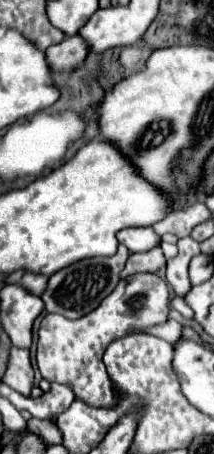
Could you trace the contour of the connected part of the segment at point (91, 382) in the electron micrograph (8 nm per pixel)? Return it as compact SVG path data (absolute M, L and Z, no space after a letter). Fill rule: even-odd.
M140 274L140 276L130 276L128 280L122 280L114 288L114 292L102 300L102 304L100 304L100 308L96 308L96 312L90 312L88 316L84 316L80 320L68 320L60 314L46 314L42 320L42 326L40 326L38 352L36 352L36 364L38 364L40 374L48 382L66 384L68 388L72 388L76 400L82 400L94 408L112 406L116 402L116 396L112 392L112 382L108 380L108 372L102 362L104 350L108 348L108 344L112 340L118 340L118 338L124 338L130 334L146 334L148 328L152 328L156 324L164 324L168 320L168 312L170 312L168 304L170 304L168 284L164 280L160 280L156 274Z

